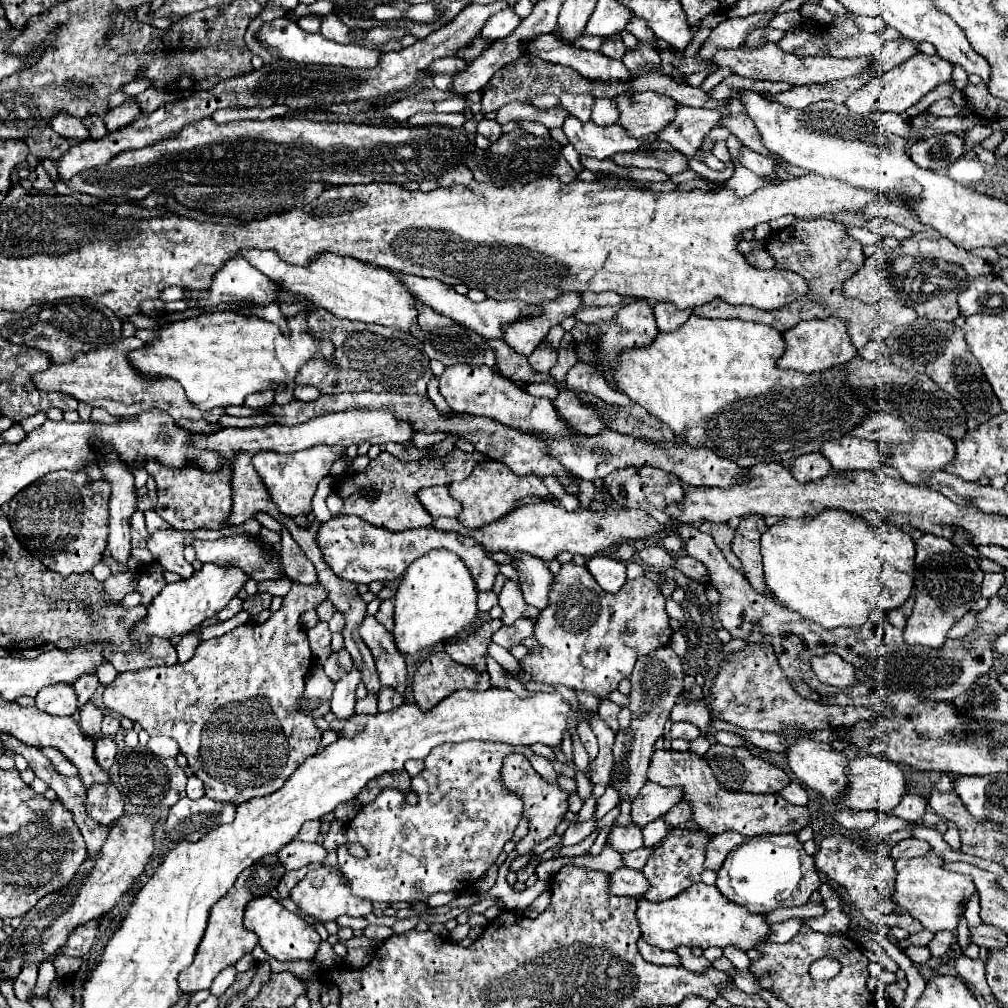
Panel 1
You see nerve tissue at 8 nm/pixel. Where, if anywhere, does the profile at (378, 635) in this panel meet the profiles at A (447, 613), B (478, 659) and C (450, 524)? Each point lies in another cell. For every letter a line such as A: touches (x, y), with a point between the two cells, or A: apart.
A: touches (395, 646)
B: apart
C: apart

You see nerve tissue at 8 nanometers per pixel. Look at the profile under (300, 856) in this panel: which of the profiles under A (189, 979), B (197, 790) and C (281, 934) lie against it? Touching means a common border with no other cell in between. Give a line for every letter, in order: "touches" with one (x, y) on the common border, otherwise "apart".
A: touches (279, 864)
B: apart
C: apart

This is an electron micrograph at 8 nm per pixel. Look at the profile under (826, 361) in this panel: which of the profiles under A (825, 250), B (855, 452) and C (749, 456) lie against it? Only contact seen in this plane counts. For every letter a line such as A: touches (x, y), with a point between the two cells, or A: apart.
A: touches (826, 317)
B: apart
C: touches (792, 369)

